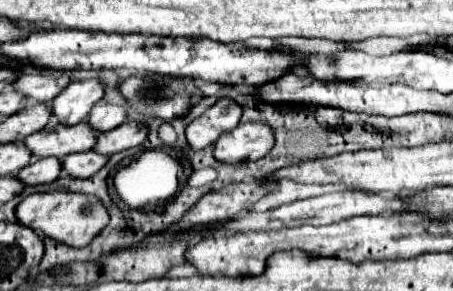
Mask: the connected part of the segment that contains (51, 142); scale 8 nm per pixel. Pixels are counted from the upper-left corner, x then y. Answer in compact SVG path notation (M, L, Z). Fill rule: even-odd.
M51 121L43 131L27 137L25 145L39 159L65 157L69 153L91 151L93 145L97 145L97 137L99 133L87 121L81 121L71 127Z

